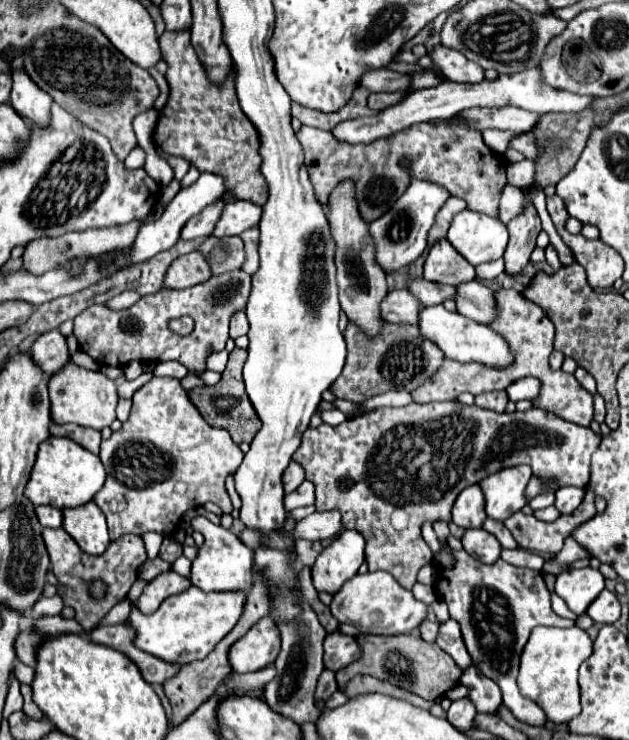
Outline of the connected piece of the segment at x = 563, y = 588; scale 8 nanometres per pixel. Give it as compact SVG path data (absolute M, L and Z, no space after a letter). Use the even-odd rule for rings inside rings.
M593 567L563 571L555 579L557 595L567 603L567 607L575 615L583 615L603 589L605 577L599 573L599 569Z

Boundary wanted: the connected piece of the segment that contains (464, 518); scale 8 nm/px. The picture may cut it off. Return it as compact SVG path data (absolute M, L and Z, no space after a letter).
M479 485L463 489L453 505L453 523L465 529L479 529L487 519L485 495Z

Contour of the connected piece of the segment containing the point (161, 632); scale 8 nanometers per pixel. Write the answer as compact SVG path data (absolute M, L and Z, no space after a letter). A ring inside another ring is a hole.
M191 585L187 591L167 597L159 609L151 615L131 607L125 625L135 629L133 645L149 655L155 655L167 663L185 665L197 659L205 659L215 645L233 629L239 615L243 613L245 593L243 591L223 591L223 593L203 593L199 587Z

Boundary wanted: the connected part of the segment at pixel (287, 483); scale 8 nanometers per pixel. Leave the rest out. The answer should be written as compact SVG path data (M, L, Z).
M289 463L289 467L285 469L283 473L283 487L285 487L285 493L293 493L301 483L305 481L305 473L303 473L303 467L299 467L299 463Z

